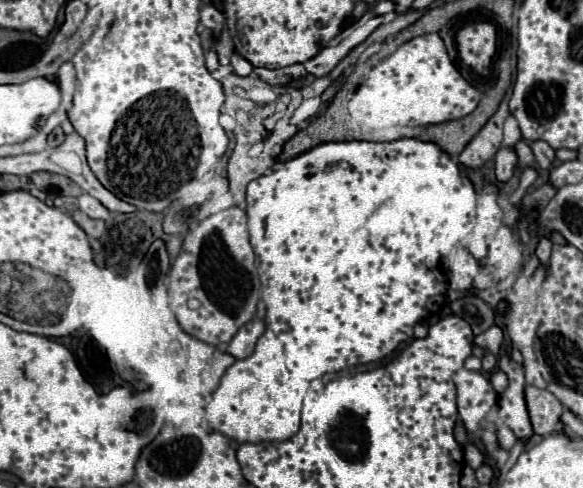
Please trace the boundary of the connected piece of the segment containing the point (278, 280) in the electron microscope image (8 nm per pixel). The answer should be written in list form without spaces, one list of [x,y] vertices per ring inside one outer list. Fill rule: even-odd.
[[[401,138],[401,140],[395,140],[395,142],[381,142],[381,144],[375,144],[375,142],[371,142],[371,144],[365,144],[365,142],[325,142],[325,144],[319,144],[319,146],[311,148],[309,152],[303,152],[301,156],[297,156],[297,158],[293,158],[293,160],[287,160],[285,164],[281,164],[281,166],[279,166],[277,170],[273,170],[271,174],[253,180],[253,182],[247,186],[246,201],[250,244],[253,246],[255,264],[259,278],[261,278],[261,298],[263,298],[263,302],[267,304],[267,316],[265,316],[267,330],[265,330],[263,336],[257,340],[257,346],[255,346],[253,354],[247,356],[247,358],[243,358],[243,360],[235,360],[235,364],[231,364],[231,366],[225,370],[225,374],[221,376],[221,382],[219,382],[219,386],[215,388],[215,392],[211,394],[209,404],[203,408],[203,418],[205,418],[205,420],[203,420],[203,426],[205,426],[207,430],[221,432],[223,436],[227,436],[227,438],[231,438],[231,440],[235,440],[235,442],[239,442],[239,444],[243,444],[243,442],[251,442],[251,444],[257,444],[257,442],[281,442],[281,440],[289,440],[289,436],[293,436],[293,432],[297,432],[297,428],[299,428],[299,424],[301,424],[301,404],[303,404],[305,392],[309,390],[309,382],[315,380],[315,378],[321,378],[325,372],[339,372],[339,370],[343,370],[343,368],[351,368],[351,366],[357,366],[357,364],[369,364],[369,362],[381,360],[381,358],[393,354],[393,350],[395,350],[399,344],[411,340],[411,338],[413,338],[413,326],[415,326],[417,322],[429,318],[431,314],[439,312],[439,310],[445,306],[445,302],[447,302],[447,280],[449,285],[449,278],[445,278],[445,275],[447,277],[447,264],[449,264],[447,254],[449,254],[449,252],[455,248],[455,244],[459,244],[459,242],[467,248],[467,242],[469,242],[469,240],[483,237],[474,235],[467,236],[467,234],[473,230],[473,226],[475,226],[475,204],[477,204],[477,198],[475,198],[473,184],[459,172],[459,166],[457,166],[457,164],[449,158],[449,154],[445,154],[437,144],[433,144],[433,142],[421,142],[421,140],[415,140],[415,138]]]

